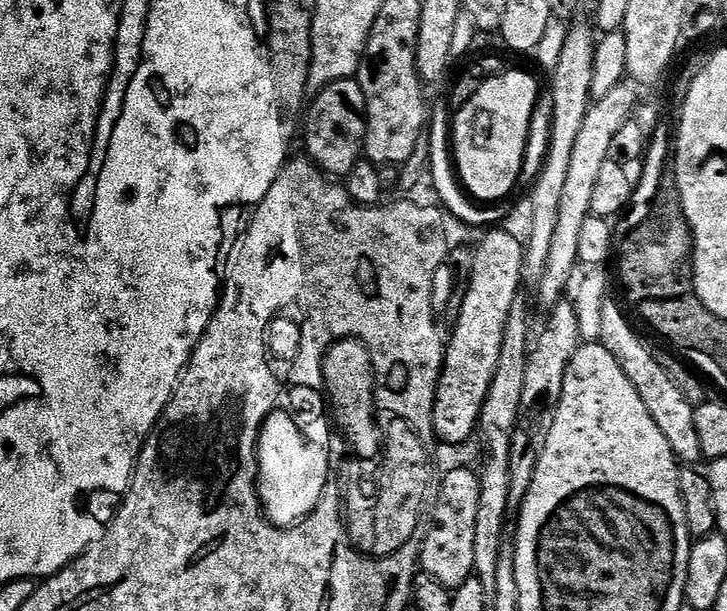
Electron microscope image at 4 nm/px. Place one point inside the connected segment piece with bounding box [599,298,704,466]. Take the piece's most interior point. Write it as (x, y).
(665, 402)

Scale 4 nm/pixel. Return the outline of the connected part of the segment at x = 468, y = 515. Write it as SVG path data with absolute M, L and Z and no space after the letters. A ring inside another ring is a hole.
M458 468L444 478L434 508L434 522L429 527L427 540L420 555L425 575L455 590L471 579L474 571L474 542L479 496L483 490L481 479L470 470Z

